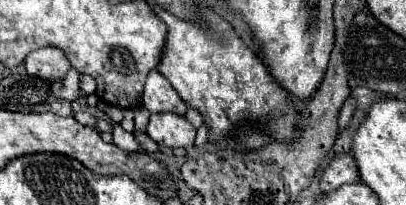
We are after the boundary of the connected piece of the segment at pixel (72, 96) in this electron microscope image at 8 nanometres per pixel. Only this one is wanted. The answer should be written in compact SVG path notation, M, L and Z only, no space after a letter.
M70 69L68 75L62 81L52 85L52 93L58 99L64 99L64 101L76 101L78 95L80 95L80 87L78 85L80 85L80 73Z

